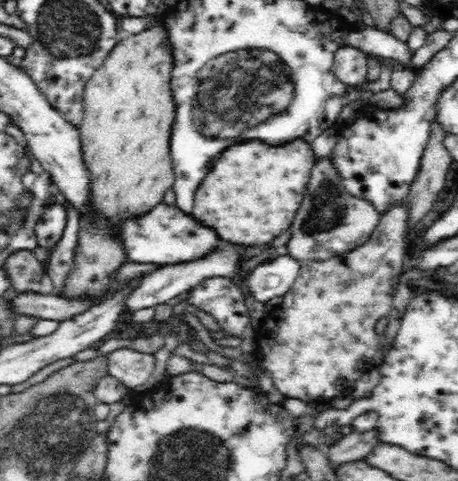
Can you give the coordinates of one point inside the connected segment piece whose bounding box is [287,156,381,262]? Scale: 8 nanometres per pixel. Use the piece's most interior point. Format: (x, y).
(331, 221)

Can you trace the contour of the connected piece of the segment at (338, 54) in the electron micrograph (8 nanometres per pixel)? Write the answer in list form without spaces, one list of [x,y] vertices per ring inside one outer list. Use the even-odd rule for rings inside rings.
[[[342,45],[333,55],[335,75],[346,85],[356,87],[367,81],[366,72],[369,55],[359,48]]]

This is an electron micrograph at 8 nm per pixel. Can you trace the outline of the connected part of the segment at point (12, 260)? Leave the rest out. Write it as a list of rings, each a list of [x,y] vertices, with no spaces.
[[[22,250],[13,253],[3,264],[13,292],[35,292],[55,294],[50,275],[44,271],[32,251]]]

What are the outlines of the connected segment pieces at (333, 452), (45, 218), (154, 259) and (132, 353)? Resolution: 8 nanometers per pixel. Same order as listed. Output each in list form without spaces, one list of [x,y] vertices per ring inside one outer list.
[[[378,429],[366,432],[353,430],[348,435],[337,437],[336,441],[326,450],[326,456],[332,465],[347,463],[368,456],[378,446]]]
[[[55,203],[50,205],[35,225],[35,237],[38,247],[45,248],[49,253],[56,248],[66,228],[66,207]]]
[[[156,203],[150,212],[122,220],[124,222],[119,226],[119,236],[122,238],[124,255],[128,261],[134,263],[156,263],[162,266],[192,262],[212,252],[218,244],[218,238],[214,238],[210,230],[198,226],[198,222],[194,222],[190,216],[178,214],[176,206]]]
[[[120,348],[105,354],[108,375],[126,385],[128,390],[142,386],[154,372],[154,355],[130,348]]]

